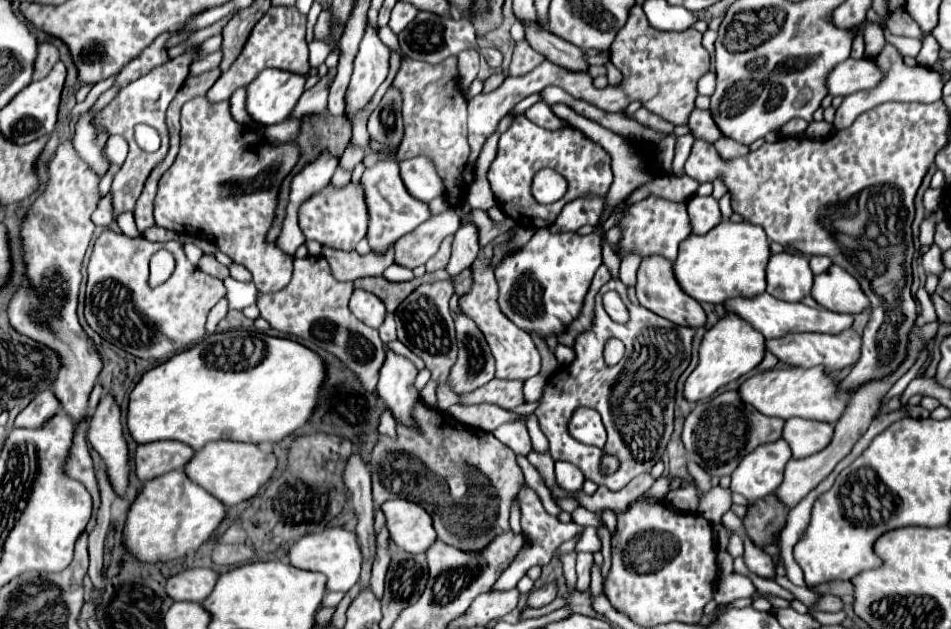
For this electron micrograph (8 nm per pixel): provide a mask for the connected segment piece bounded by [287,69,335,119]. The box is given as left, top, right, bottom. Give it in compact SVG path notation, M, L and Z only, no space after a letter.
M331 69L331 73L327 77L323 77L321 83L317 83L313 89L309 89L301 95L301 101L297 101L293 115L287 119L297 119L297 117L303 117L303 115L315 113L315 111L327 111L327 93L329 93L327 81L331 77L335 77L335 69Z

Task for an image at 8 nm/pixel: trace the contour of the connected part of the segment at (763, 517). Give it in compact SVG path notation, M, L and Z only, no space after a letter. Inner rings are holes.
M775 495L763 497L761 501L755 501L747 507L743 531L757 547L765 547L773 543L775 535L785 527L787 513L789 509L781 505L781 501Z

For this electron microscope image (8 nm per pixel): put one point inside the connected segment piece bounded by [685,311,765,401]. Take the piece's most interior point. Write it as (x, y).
(731, 348)

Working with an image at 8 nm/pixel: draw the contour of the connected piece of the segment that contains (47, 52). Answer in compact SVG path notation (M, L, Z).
M41 43L37 49L37 61L33 69L33 81L39 81L49 75L53 65L59 61L59 53L51 43Z

